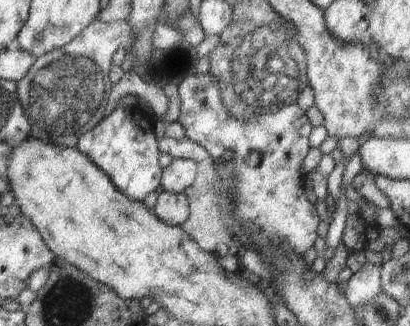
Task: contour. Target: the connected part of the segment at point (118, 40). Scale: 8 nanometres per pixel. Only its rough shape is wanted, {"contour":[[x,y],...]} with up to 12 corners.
{"contour":[[128,19],[93,20],[16,82],[30,136],[76,148],[105,116]]}

